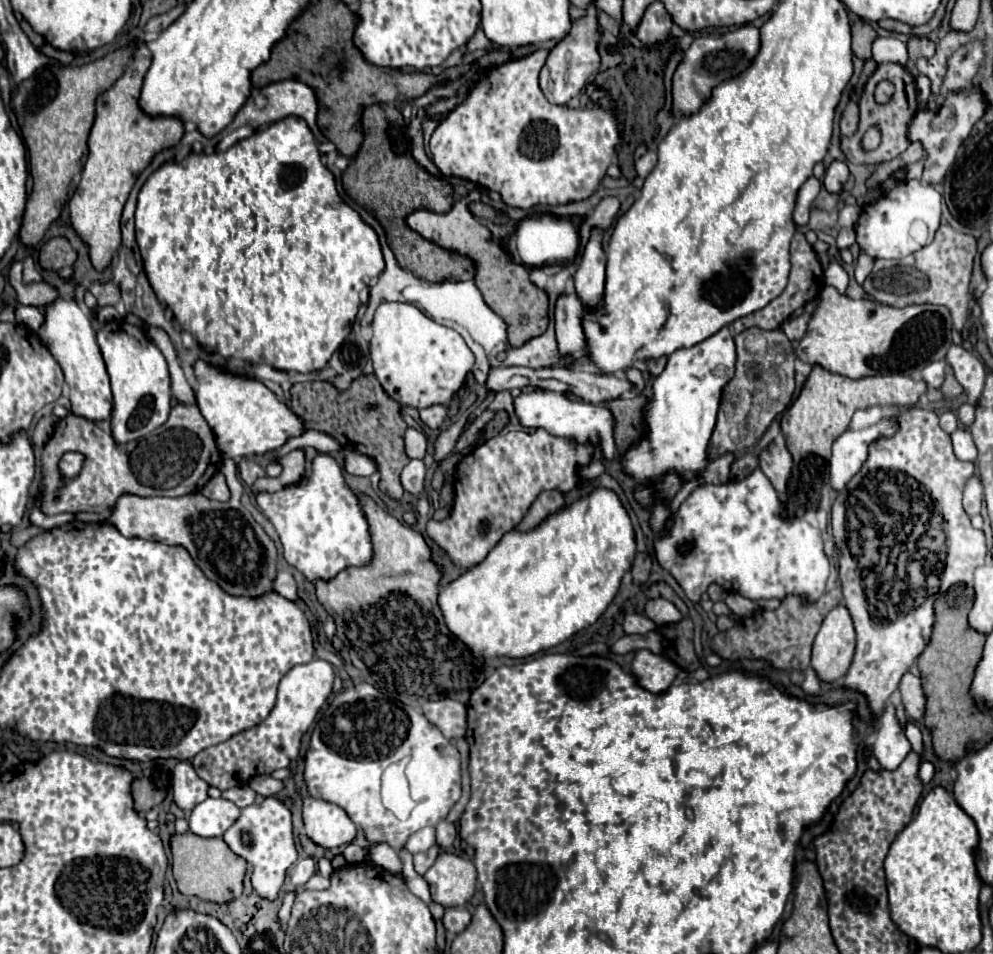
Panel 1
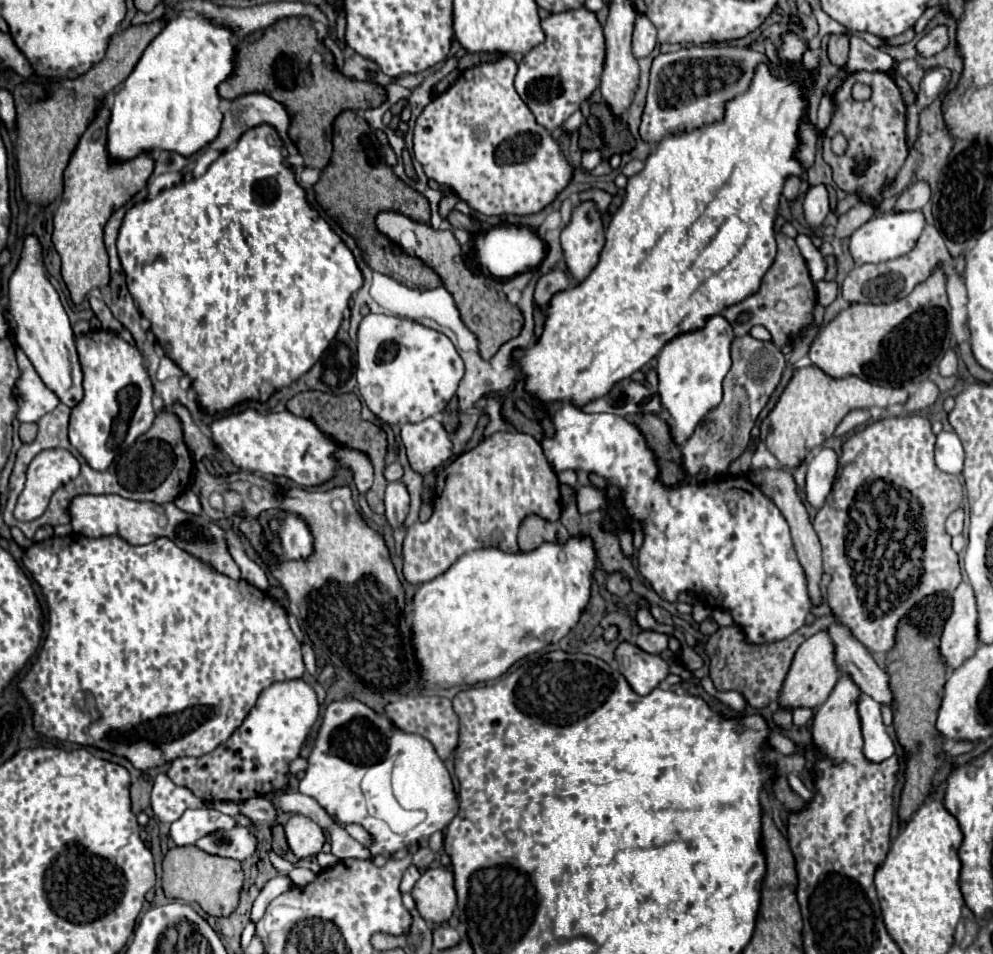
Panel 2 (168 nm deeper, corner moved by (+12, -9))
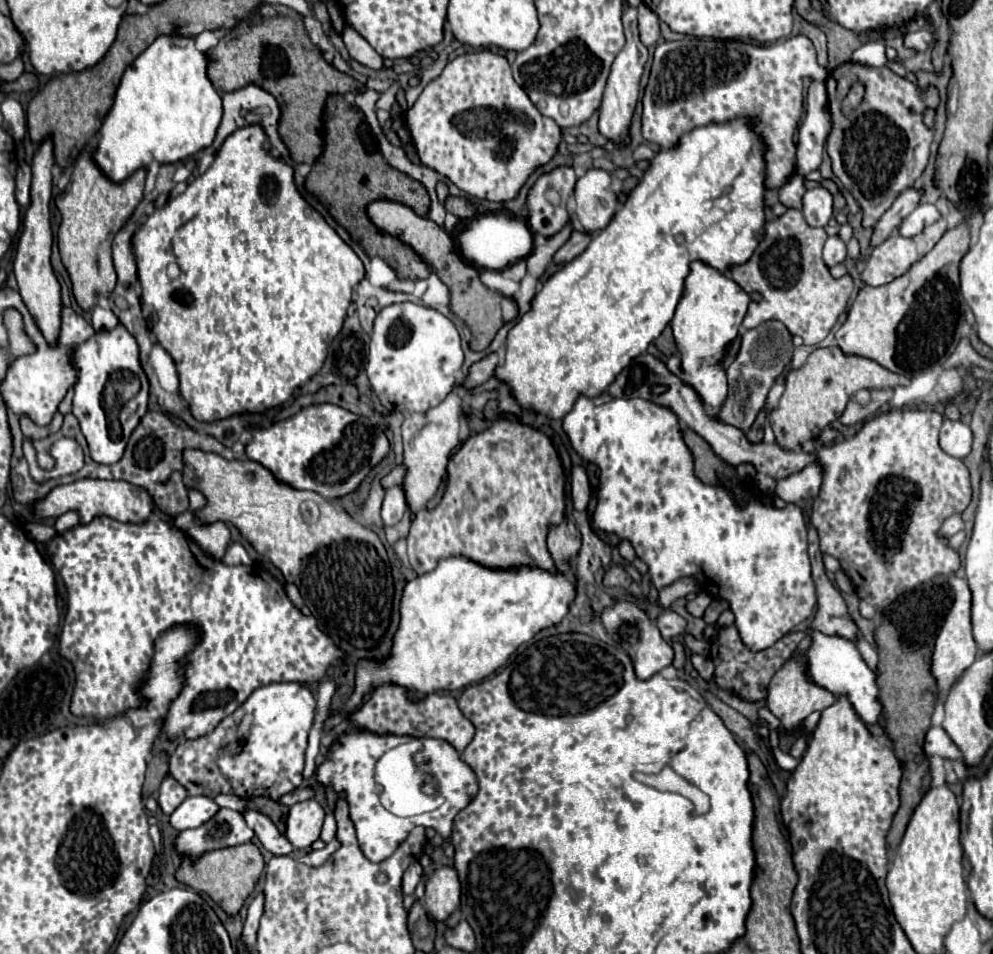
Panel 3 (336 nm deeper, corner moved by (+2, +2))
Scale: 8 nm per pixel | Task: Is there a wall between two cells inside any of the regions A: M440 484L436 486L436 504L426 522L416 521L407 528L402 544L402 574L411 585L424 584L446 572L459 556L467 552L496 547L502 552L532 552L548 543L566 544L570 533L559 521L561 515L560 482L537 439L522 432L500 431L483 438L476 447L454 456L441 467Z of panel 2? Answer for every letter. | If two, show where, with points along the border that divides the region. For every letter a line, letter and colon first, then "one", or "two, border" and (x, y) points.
A: two, border (558, 521), (550, 521), (535, 514), (528, 515), (519, 525), (516, 538), (519, 550)

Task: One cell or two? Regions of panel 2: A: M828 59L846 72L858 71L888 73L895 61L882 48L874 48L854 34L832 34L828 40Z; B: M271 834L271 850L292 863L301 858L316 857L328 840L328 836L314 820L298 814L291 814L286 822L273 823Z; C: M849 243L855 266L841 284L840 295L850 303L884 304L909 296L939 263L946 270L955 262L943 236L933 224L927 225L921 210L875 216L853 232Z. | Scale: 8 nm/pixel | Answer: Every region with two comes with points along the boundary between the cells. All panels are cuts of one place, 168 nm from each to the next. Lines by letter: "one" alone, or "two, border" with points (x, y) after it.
A: two, border (847, 36), (848, 53), (841, 67)
B: two, border (282, 822), (287, 845), (298, 859)
C: two, border (926, 224), (913, 246), (902, 255), (877, 263), (867, 262), (855, 265)

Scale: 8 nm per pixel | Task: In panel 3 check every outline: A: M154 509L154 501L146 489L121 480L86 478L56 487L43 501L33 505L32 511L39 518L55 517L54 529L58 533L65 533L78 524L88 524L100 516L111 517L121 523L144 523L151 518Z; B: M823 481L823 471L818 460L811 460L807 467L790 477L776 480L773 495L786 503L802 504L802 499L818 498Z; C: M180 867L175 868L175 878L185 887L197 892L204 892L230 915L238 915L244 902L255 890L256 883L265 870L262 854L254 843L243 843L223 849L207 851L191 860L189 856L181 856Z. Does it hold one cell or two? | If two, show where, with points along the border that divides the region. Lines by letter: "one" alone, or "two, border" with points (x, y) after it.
A: two, border (56, 518), (63, 512), (71, 510), (78, 516), (79, 523)
B: one
C: one

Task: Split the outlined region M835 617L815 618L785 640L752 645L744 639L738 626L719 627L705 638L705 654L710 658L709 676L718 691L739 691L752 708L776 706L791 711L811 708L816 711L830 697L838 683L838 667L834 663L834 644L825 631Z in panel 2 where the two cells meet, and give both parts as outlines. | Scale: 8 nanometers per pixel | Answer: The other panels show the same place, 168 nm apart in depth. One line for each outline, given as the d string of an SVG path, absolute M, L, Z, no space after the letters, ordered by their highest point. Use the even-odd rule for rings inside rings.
M832 615L815 618L812 623L802 626L785 640L762 645L748 644L744 639L744 633L736 625L719 627L703 642L705 654L710 658L709 676L714 688L718 691L739 691L745 702L755 709L774 706L798 647L817 632L825 631L832 622L835 622Z
M821 630L803 642L794 653L792 665L782 683L775 706L791 711L796 708L811 708L816 711L830 697L835 684L838 683L838 677L838 667L834 663L834 644L831 643L827 632Z

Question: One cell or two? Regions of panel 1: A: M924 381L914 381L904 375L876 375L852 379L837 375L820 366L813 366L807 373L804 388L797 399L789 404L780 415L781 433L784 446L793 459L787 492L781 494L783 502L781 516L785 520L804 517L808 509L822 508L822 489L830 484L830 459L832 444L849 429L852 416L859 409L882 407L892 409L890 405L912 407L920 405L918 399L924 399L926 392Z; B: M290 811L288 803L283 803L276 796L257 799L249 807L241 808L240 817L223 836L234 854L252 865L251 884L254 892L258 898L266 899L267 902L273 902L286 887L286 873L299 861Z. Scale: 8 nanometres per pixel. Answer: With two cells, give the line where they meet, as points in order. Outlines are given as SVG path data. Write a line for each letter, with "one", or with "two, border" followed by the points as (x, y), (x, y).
A: one
B: one

